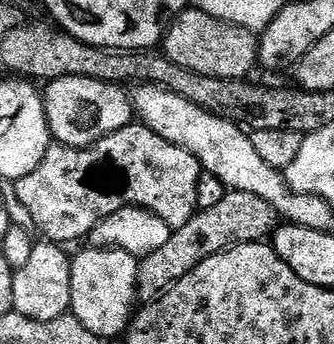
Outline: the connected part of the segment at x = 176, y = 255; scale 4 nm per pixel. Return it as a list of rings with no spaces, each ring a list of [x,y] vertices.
[[[227,191],[218,205],[195,212],[187,224],[173,229],[168,242],[164,242],[160,250],[141,257],[138,265],[138,290],[141,299],[150,302],[161,296],[167,288],[180,282],[184,274],[200,266],[204,258],[212,258],[212,254],[220,254],[237,244],[265,241],[279,224],[278,211],[268,202],[264,202],[264,198],[251,192]]]

